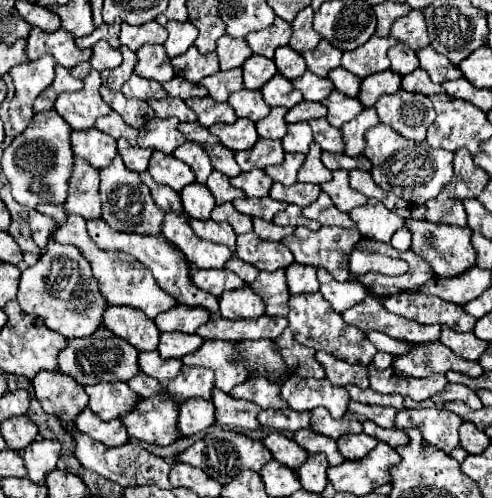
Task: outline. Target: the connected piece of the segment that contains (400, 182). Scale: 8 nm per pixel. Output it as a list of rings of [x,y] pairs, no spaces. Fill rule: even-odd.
[[[378,124],[372,130],[368,130],[364,156],[368,156],[368,160],[372,162],[370,172],[374,182],[384,190],[394,192],[410,206],[424,204],[426,200],[434,198],[452,178],[454,152],[432,148],[428,146],[428,142],[412,142],[386,124]]]

